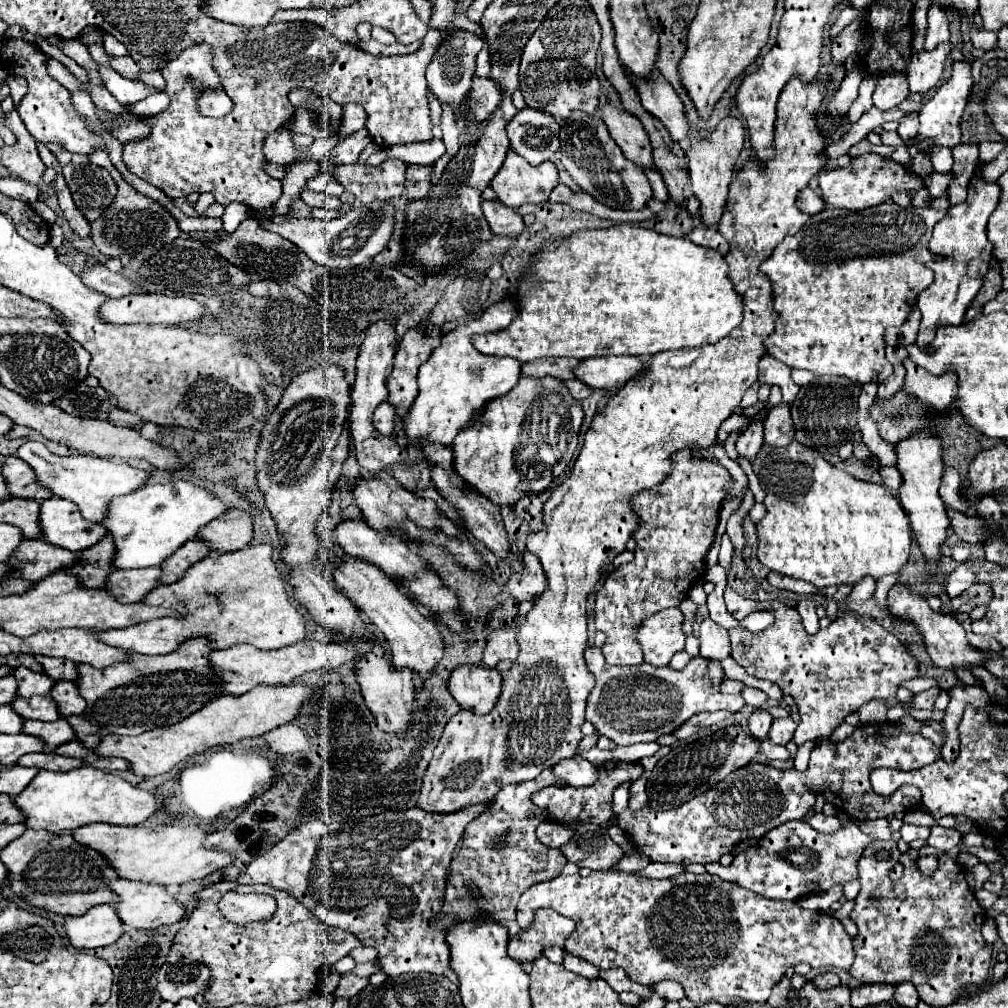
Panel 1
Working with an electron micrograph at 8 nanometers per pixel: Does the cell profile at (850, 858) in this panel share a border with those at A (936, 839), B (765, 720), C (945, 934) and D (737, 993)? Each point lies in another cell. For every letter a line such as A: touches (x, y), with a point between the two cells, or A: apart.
A: apart
B: apart
C: touches (861, 856)
D: touches (759, 894)

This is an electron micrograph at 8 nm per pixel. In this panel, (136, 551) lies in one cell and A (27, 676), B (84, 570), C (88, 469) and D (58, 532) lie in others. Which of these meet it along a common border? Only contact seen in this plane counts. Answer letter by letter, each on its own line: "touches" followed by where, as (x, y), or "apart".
A: apart
B: touches (114, 549)
C: touches (119, 496)
D: touches (102, 526)

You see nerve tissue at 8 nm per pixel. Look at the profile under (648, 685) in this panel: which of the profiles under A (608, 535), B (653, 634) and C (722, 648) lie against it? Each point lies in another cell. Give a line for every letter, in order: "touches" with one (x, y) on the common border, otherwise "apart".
A: touches (594, 681)
B: touches (654, 665)
C: touches (710, 659)

